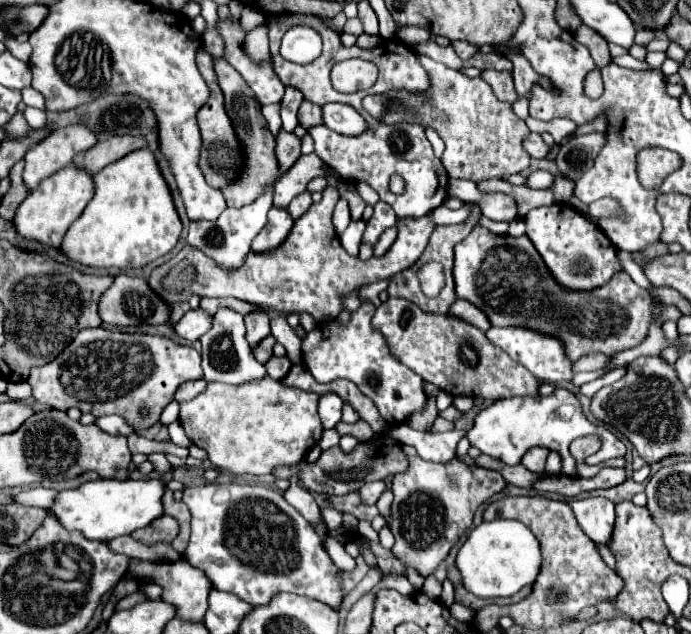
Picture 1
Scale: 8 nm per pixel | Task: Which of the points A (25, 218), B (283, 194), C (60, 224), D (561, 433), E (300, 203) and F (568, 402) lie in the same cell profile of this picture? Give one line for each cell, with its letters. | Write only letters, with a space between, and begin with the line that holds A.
A C
B
D F
E

